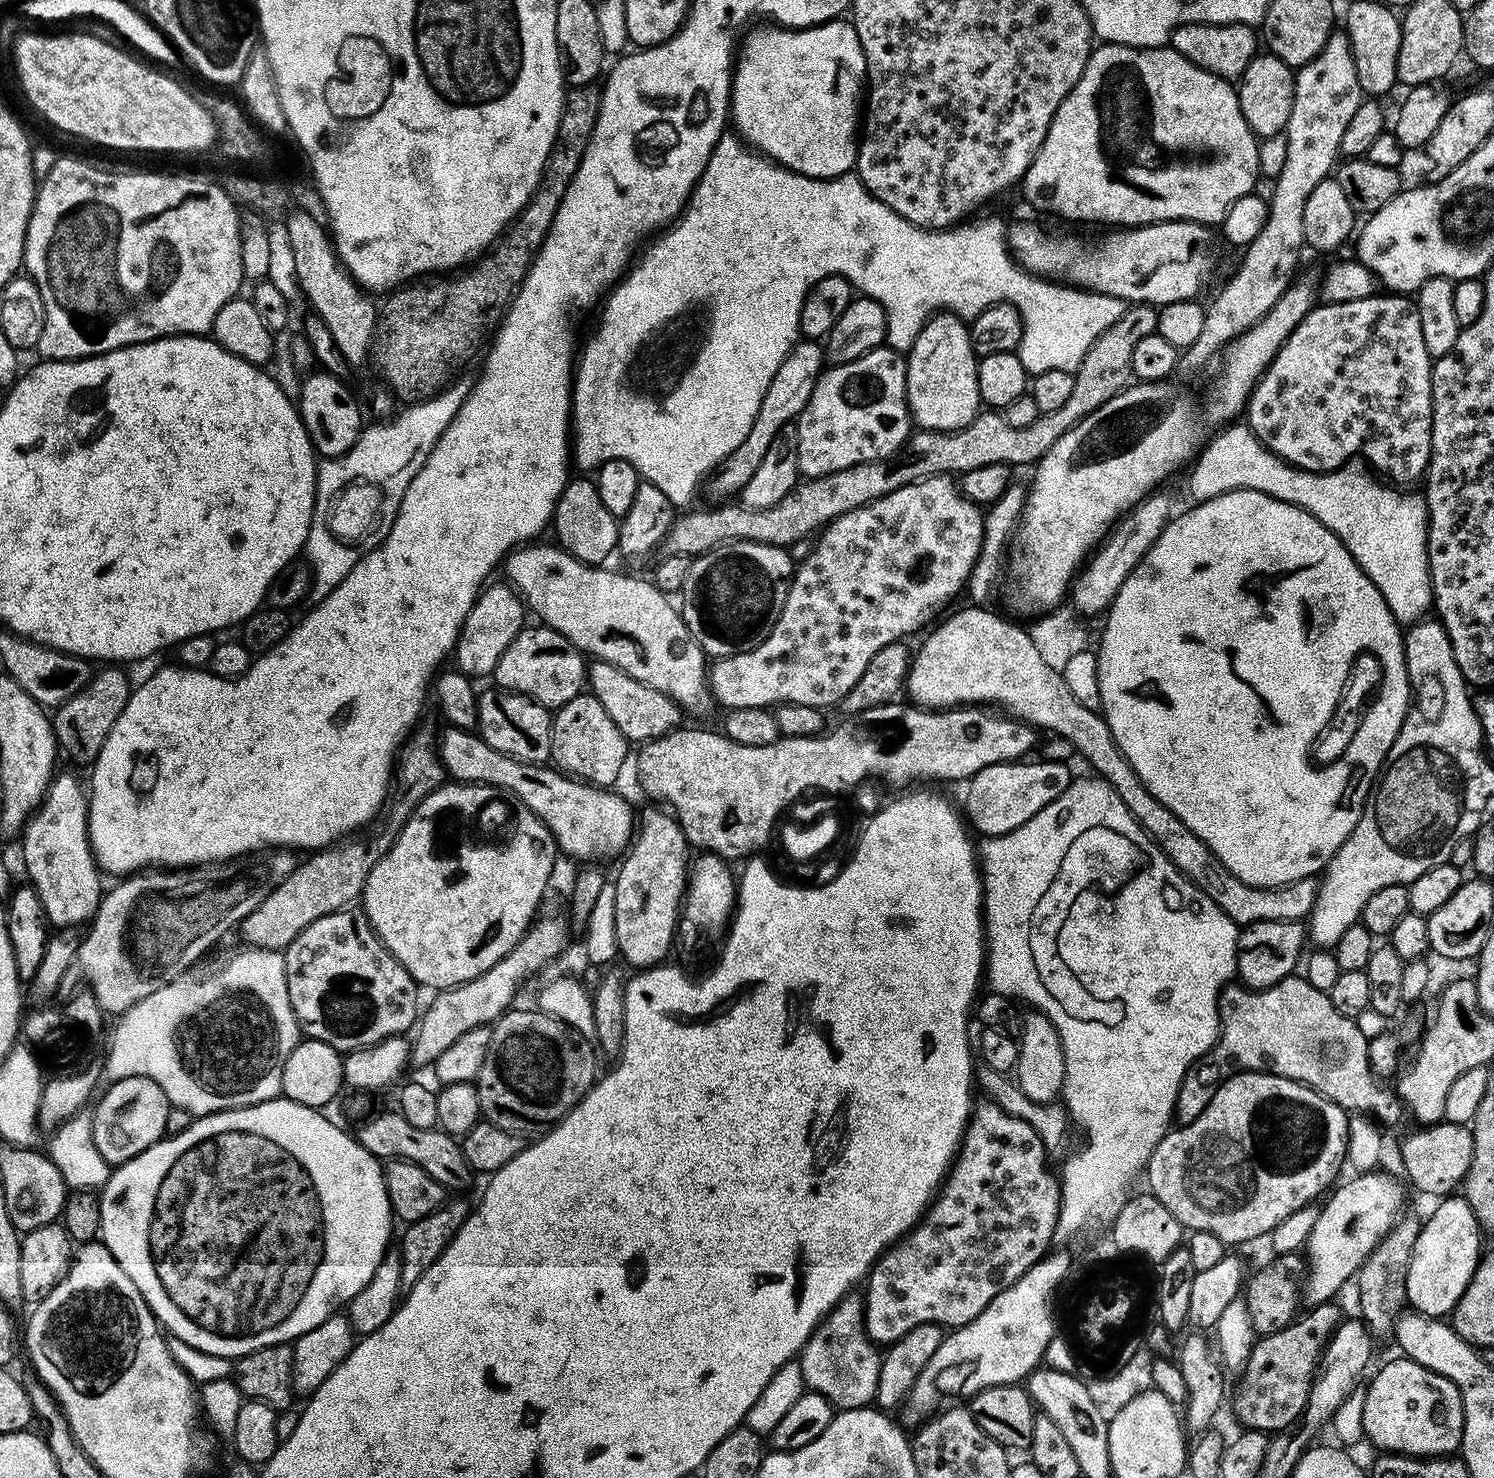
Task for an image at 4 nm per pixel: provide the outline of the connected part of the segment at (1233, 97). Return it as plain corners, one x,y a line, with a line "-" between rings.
1101,43
1093,47
1088,56
1086,70
1082,78
1066,94
1062,106
1054,114
1044,139
1044,145
1036,152
1031,166
1026,170
1022,181
1024,196
1036,208
1049,208
1068,220
1097,220
1108,226
1139,226
1157,224
1163,220
1193,220
1205,226
1223,225
1226,214
1238,198
1249,195
1260,176
1258,166
1258,137
1252,133
1246,118
1242,118
1240,98
1237,89
1220,76
1202,70
1194,62
1182,58
1171,46
1159,48
1131,48
1128,44

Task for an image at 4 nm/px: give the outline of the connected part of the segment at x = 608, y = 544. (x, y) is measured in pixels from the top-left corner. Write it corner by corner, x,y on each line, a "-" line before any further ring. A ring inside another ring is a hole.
569,479
556,503
556,513
552,515
551,527
556,528
558,544
574,559
587,565
603,565
604,559
611,552
617,551
616,539
620,536
620,525
617,517
602,506
602,498
598,498
595,479

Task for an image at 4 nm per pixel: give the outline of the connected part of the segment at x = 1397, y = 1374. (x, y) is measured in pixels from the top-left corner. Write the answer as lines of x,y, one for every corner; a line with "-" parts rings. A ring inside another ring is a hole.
1399,1359
1382,1365
1376,1377
1366,1384
1362,1422
1367,1442
1384,1454
1444,1458
1455,1453
1464,1433
1463,1402
1458,1386
1416,1361

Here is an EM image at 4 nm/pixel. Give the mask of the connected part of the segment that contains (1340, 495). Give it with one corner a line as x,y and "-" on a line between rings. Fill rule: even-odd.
1244,422
1229,423
1217,432
1220,433
1209,444
1205,443
1202,451
1195,457
1196,465
1188,476
1188,492
1193,496
1193,501
1209,500
1239,488
1249,488
1298,506
1318,518
1318,522
1322,522
1326,530
1330,530
1342,541
1354,562
1358,562
1370,582
1378,586
1396,621
1401,625
1411,626
1429,615
1432,608
1432,583
1428,569
1428,506
1424,503
1423,495
1416,493
1415,496
1412,490
1401,491
1399,487
1389,486
1375,475
1367,476
1362,469
1352,468
1356,466
1337,468
1335,472
1306,472
1295,468
1266,448

